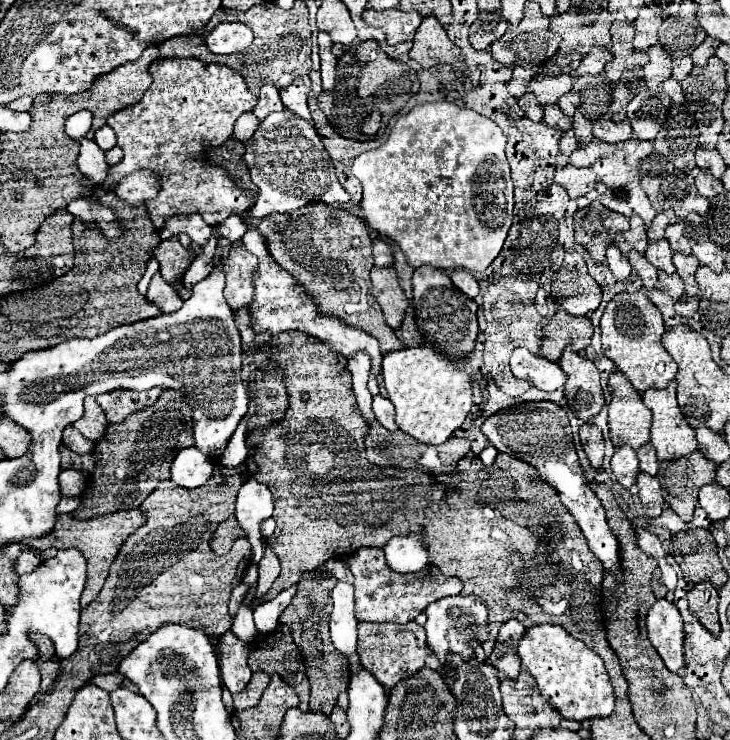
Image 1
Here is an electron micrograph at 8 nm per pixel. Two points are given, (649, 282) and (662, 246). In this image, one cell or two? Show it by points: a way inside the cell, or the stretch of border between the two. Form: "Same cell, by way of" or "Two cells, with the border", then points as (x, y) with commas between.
Two cells, with the border (644, 254), (645, 258), (647, 258), (647, 260), (651, 264), (653, 264), (655, 268), (657, 268), (657, 270)

